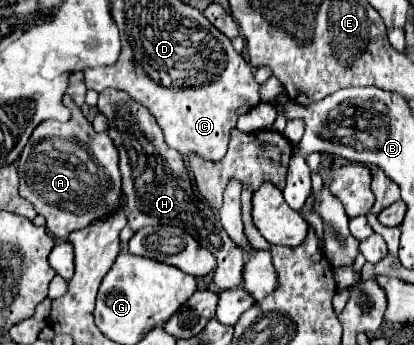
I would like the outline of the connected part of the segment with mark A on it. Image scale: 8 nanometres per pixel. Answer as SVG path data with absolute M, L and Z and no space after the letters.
M69 95L63 97L63 105L71 109L71 121L41 121L17 163L21 197L47 219L47 229L57 239L67 239L69 233L105 217L121 199L119 157L111 137L105 131L97 133Z

